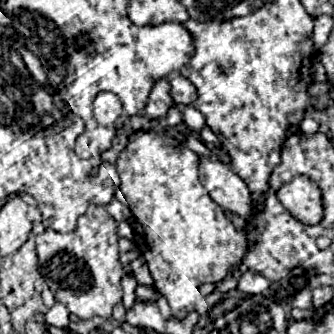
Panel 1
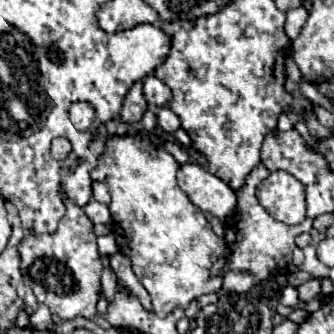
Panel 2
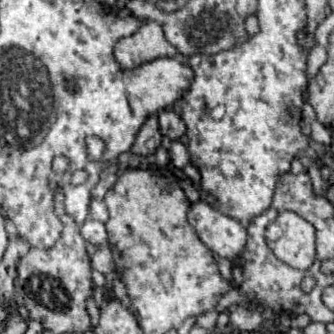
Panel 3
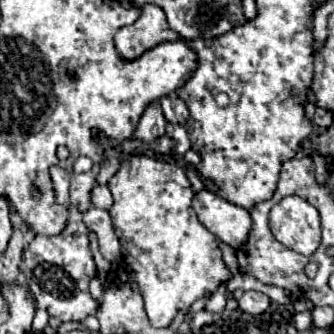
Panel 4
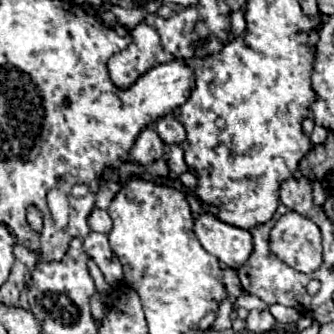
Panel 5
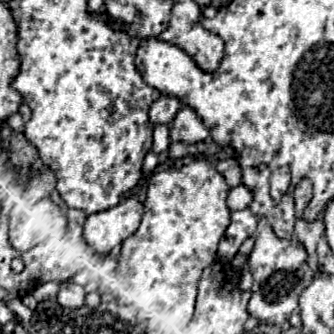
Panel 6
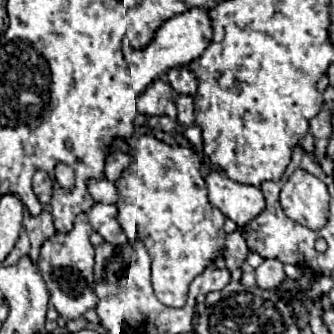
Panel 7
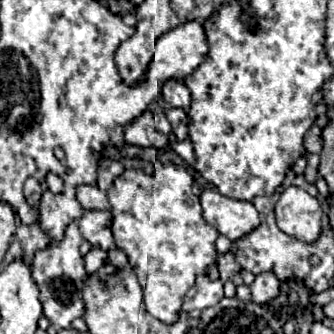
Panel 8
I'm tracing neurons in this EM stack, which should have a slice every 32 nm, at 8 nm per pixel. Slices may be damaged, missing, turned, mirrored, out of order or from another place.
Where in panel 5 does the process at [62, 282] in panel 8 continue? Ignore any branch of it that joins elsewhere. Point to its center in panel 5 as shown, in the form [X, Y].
[60, 292]

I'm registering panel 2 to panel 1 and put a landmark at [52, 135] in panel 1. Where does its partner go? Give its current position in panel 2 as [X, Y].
[27, 138]

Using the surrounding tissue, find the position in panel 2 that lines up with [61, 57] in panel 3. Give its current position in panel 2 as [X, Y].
[43, 28]

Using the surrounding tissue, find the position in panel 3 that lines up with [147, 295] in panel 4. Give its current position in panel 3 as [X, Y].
[142, 308]

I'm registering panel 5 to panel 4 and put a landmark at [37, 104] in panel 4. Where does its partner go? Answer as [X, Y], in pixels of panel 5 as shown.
[33, 132]

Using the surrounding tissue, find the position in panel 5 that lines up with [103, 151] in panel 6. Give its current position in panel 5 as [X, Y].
[233, 167]

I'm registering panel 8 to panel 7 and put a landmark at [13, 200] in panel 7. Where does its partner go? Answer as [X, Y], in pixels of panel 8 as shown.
[4, 209]

